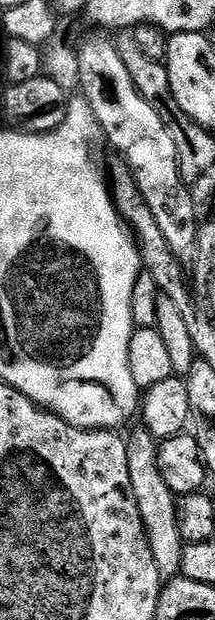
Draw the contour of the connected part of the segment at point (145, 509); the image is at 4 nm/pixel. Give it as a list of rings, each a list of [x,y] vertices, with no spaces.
[[[138,429],[126,436],[128,468],[131,474],[132,493],[139,505],[140,519],[151,545],[152,557],[162,582],[168,583],[181,575],[184,539],[178,527],[177,497],[163,480],[158,465],[158,440],[151,432]]]

